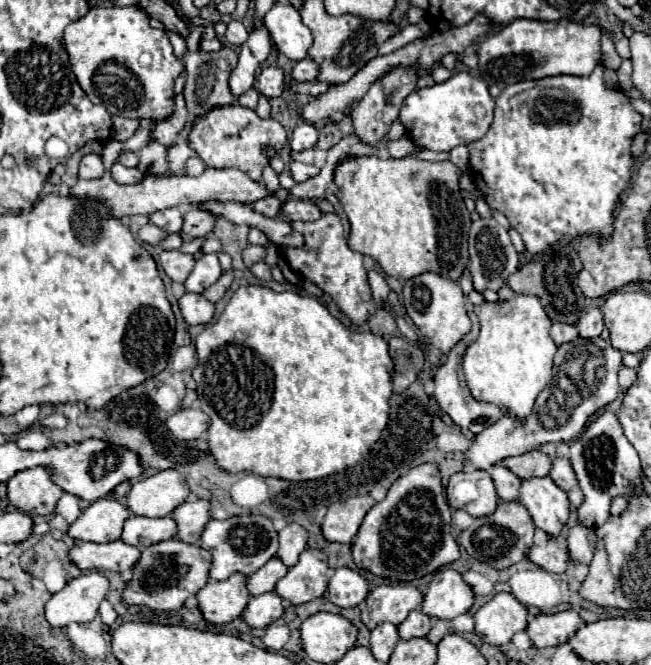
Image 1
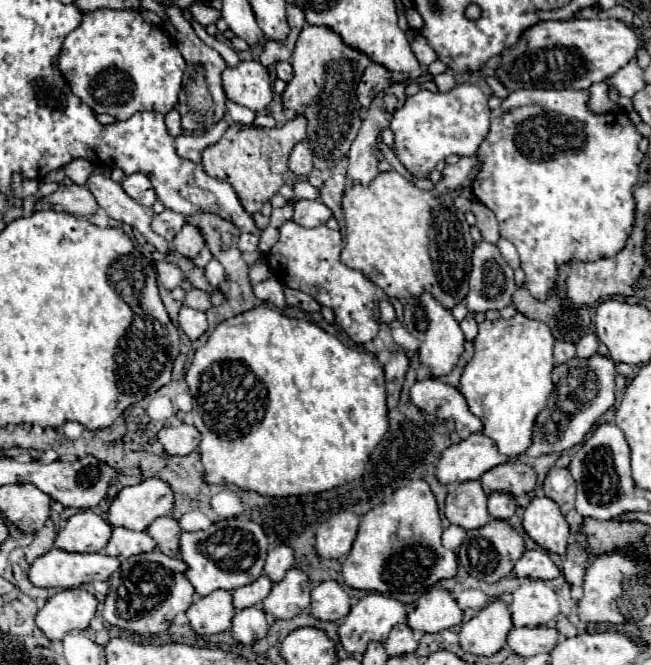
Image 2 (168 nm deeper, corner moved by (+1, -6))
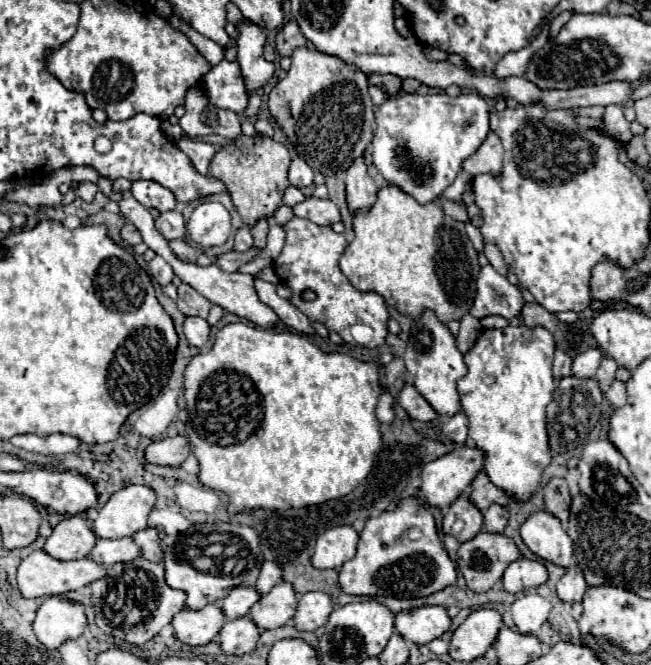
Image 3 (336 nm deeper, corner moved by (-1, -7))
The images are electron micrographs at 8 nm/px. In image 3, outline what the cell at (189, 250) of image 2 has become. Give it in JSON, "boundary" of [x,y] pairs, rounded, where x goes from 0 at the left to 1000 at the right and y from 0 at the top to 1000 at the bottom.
{"boundary":[[[267,359],[267,362],[261,362],[261,371],[280,392],[298,395],[304,389],[304,374],[298,368],[292,368],[286,359]]]}

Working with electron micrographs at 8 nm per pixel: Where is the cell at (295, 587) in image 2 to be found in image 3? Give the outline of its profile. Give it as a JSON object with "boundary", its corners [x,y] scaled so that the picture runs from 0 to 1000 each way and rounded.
{"boundary":[[[430,874],[412,895],[402,895],[384,916],[384,931],[399,946],[424,946],[439,940],[455,922],[455,889],[449,877]]]}

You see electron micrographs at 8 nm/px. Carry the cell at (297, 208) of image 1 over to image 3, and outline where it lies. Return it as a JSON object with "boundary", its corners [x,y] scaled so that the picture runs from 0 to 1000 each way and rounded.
{"boundary":[[[473,296],[452,311],[452,323],[482,332],[485,338],[513,338],[522,332],[519,311],[507,299],[485,299]]]}

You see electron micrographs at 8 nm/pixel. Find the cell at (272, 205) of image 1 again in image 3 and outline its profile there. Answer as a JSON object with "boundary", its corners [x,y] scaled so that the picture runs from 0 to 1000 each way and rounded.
{"boundary":[[[412,326],[396,329],[387,341],[387,356],[390,356],[390,371],[406,371],[409,368],[409,353],[412,353]]]}

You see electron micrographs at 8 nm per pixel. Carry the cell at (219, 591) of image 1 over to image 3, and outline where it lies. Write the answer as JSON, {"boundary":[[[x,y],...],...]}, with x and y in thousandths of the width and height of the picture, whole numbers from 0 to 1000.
{"boundary":[[[323,907],[307,919],[280,916],[264,940],[270,946],[270,958],[286,970],[316,970],[323,967],[344,940],[344,919],[338,919],[335,907]]]}

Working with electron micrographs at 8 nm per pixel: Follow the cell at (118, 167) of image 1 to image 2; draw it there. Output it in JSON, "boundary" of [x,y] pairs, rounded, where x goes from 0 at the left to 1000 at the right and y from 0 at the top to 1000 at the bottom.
{"boundary":[[[203,262],[187,274],[190,289],[206,298],[212,307],[218,307],[221,313],[233,313],[240,304],[240,289],[233,274],[221,265],[221,262]]]}

